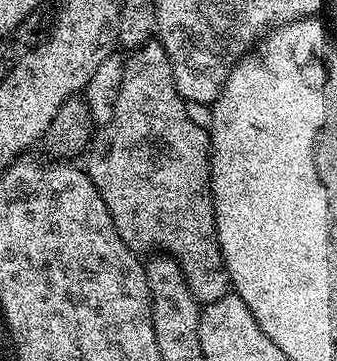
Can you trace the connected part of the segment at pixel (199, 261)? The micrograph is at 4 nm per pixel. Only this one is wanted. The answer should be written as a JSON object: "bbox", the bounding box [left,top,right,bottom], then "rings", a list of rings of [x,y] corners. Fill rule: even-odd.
{"bbox":[87,40,230,304],"rings":[[[150,40],[144,42],[136,50],[132,51],[123,62],[123,80],[119,84],[119,96],[115,100],[115,112],[111,116],[109,123],[100,127],[91,139],[91,145],[87,150],[87,173],[89,179],[95,184],[99,196],[103,196],[103,204],[107,204],[107,212],[111,212],[111,220],[127,248],[131,248],[138,256],[148,255],[150,252],[164,252],[169,257],[174,258],[181,265],[183,276],[187,280],[187,288],[191,288],[191,296],[195,296],[198,304],[214,302],[230,293],[229,274],[223,264],[223,256],[219,248],[217,239],[217,229],[215,228],[215,212],[213,211],[213,193],[209,183],[209,131],[206,127],[195,124],[190,107],[185,99],[179,96],[175,88],[175,80],[171,72],[171,60],[163,48],[160,40]]]}

